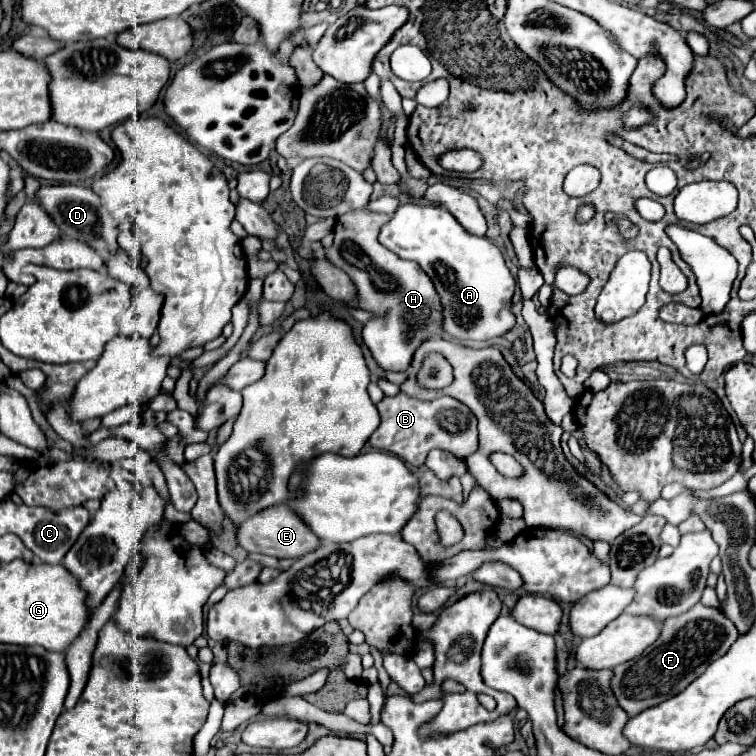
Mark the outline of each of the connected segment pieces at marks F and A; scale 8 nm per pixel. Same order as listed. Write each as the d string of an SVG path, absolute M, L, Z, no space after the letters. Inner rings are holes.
M696 604L688 612L668 618L662 626L660 638L642 656L614 668L612 692L620 706L630 716L636 716L642 710L680 694L688 684L704 674L708 664L724 656L736 638L736 628L728 618L724 618L724 614L720 614L720 610Z
M400 204L390 222L382 226L380 244L404 260L414 260L432 278L444 306L444 330L450 338L468 342L488 342L506 334L514 326L510 310L514 278L494 242L486 236L466 232L444 208Z

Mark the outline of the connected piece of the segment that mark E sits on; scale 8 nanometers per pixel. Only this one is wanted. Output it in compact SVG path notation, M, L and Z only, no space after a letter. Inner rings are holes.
M288 504L262 510L254 518L248 518L244 524L240 524L236 530L238 530L238 540L242 548L246 548L248 552L268 554L276 558L302 558L304 554L314 552L322 544L320 538L308 528L308 524Z

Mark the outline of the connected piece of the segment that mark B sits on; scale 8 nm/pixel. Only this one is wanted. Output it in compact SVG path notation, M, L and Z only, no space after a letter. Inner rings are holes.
M404 392L396 396L384 396L376 404L382 422L370 436L370 444L378 450L386 450L390 454L400 456L404 462L412 466L422 466L428 452L434 448L444 448L460 458L470 456L478 450L478 430L476 430L476 416L470 412L468 406L454 398L436 398L430 402L408 398ZM438 418L456 418L456 434L442 428Z

